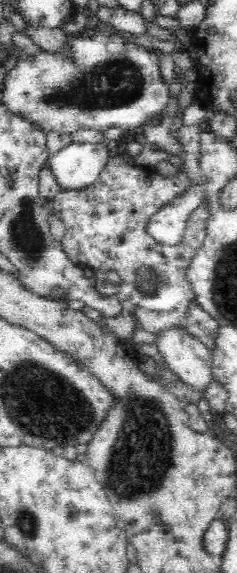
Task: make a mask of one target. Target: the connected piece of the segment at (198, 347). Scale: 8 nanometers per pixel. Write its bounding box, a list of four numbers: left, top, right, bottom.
[155,325,213,391]

